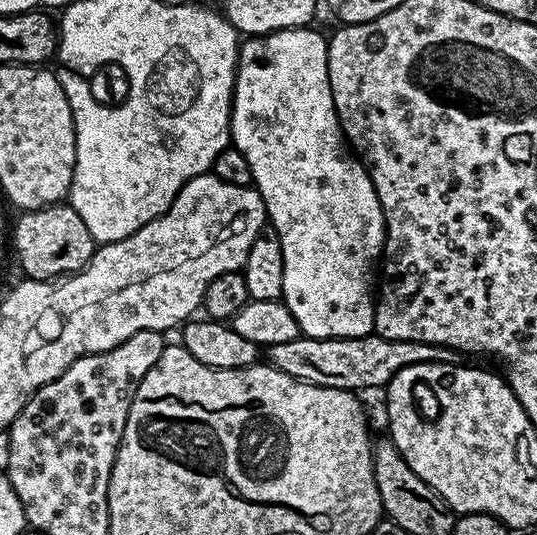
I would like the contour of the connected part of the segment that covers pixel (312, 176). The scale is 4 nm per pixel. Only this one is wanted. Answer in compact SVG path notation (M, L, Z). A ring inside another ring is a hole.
M303 27L300 29L285 29L284 31L276 31L275 33L267 33L265 35L250 35L241 42L238 51L238 70L236 71L236 79L234 80L234 98L232 99L232 107L230 108L230 140L233 148L239 149L244 155L244 159L248 159L248 167L252 167L253 188L258 190L262 197L262 202L266 205L266 216L269 224L280 235L280 247L284 251L284 291L282 292L282 300L285 301L288 311L292 311L292 315L296 319L299 330L305 336L319 337L320 339L328 339L329 337L366 337L374 332L374 306L375 298L372 296L372 285L370 289L370 273L366 268L369 267L370 261L377 262L384 253L384 242L386 239L386 220L382 218L382 208L380 207L380 199L376 195L376 187L372 187L372 179L368 175L368 171L358 160L357 156L348 148L347 142L344 140L344 134L338 127L338 112L334 106L332 99L332 87L328 79L328 51L326 50L328 41L325 36L314 30L314 27Z

